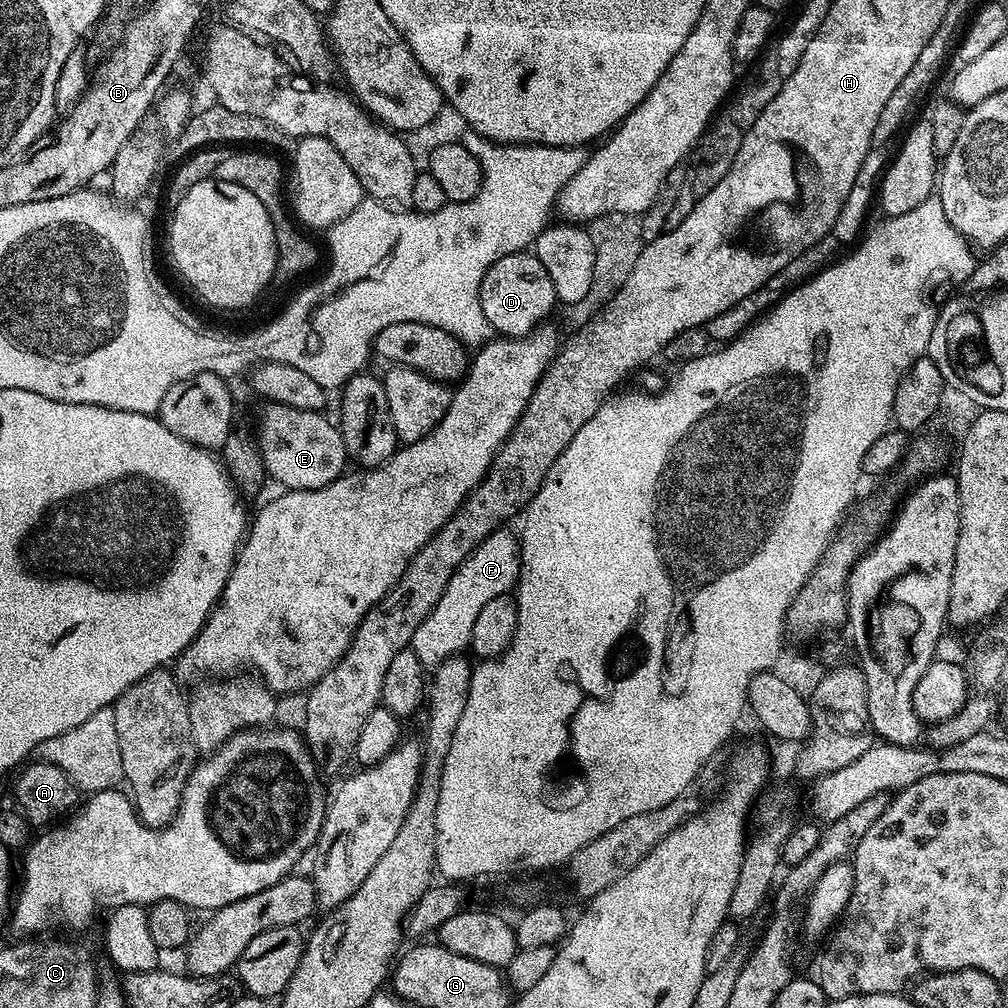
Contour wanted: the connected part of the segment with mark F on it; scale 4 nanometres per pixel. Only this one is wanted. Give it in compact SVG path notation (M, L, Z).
M507 527L497 528L464 560L451 576L438 605L418 626L409 644L425 669L433 669L448 657L463 653L470 645L475 619L491 599L507 595L520 577L520 544Z

